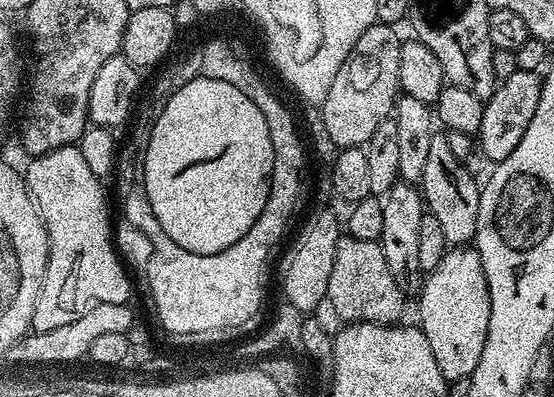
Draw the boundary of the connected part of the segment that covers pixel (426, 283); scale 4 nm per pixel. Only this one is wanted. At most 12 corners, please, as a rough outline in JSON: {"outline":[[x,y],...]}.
{"outline":[[476,246],[424,276],[419,326],[447,381],[479,365],[491,321]]}

